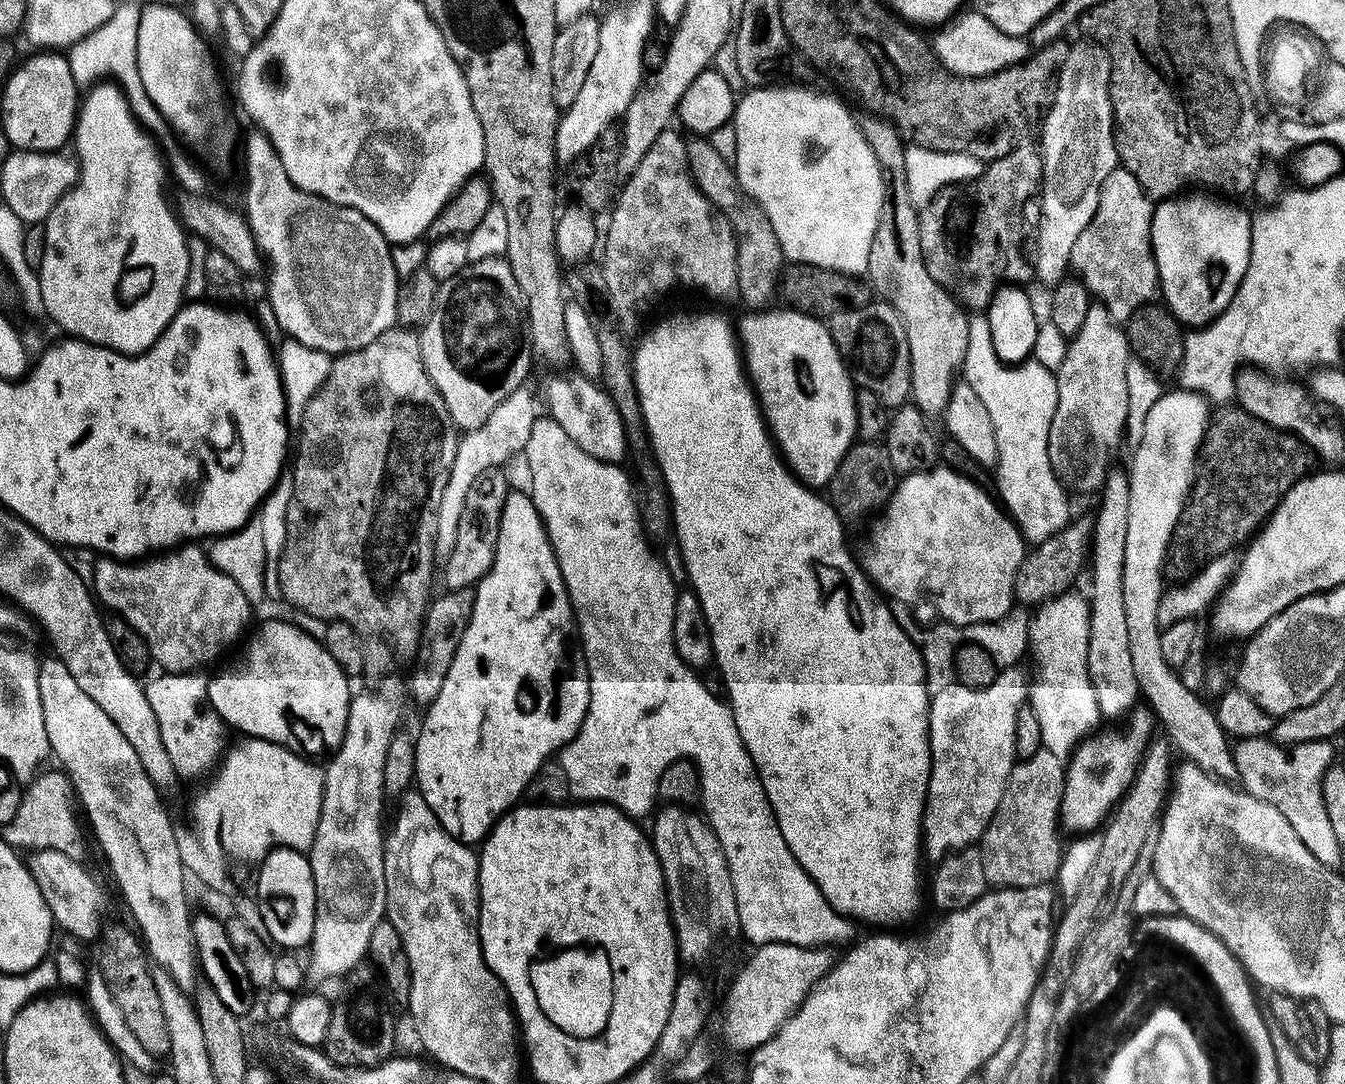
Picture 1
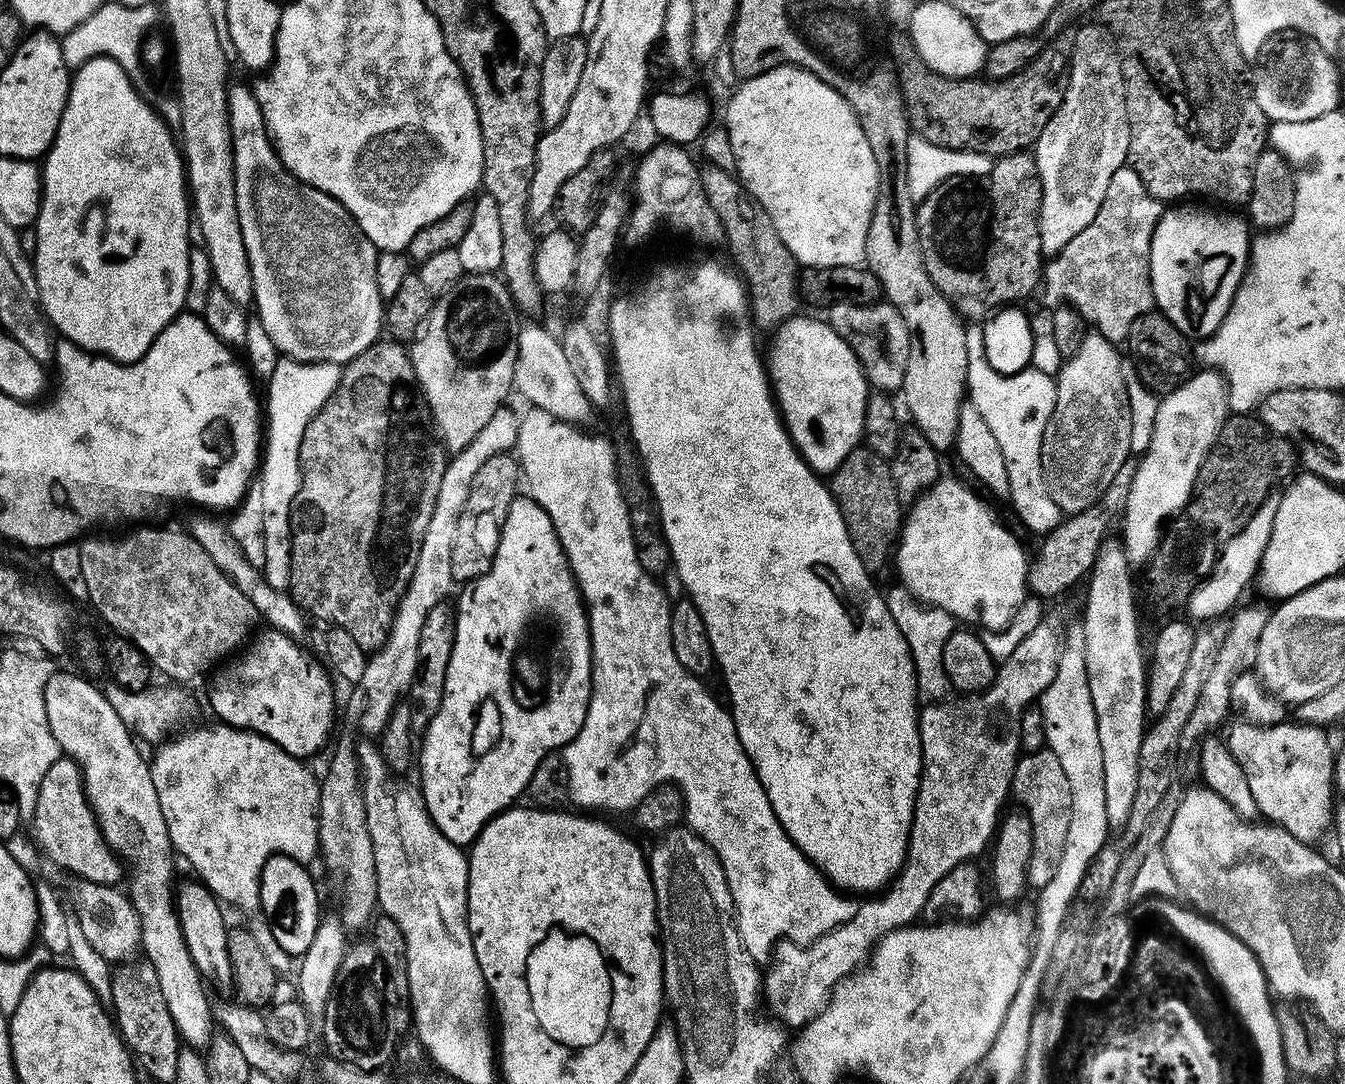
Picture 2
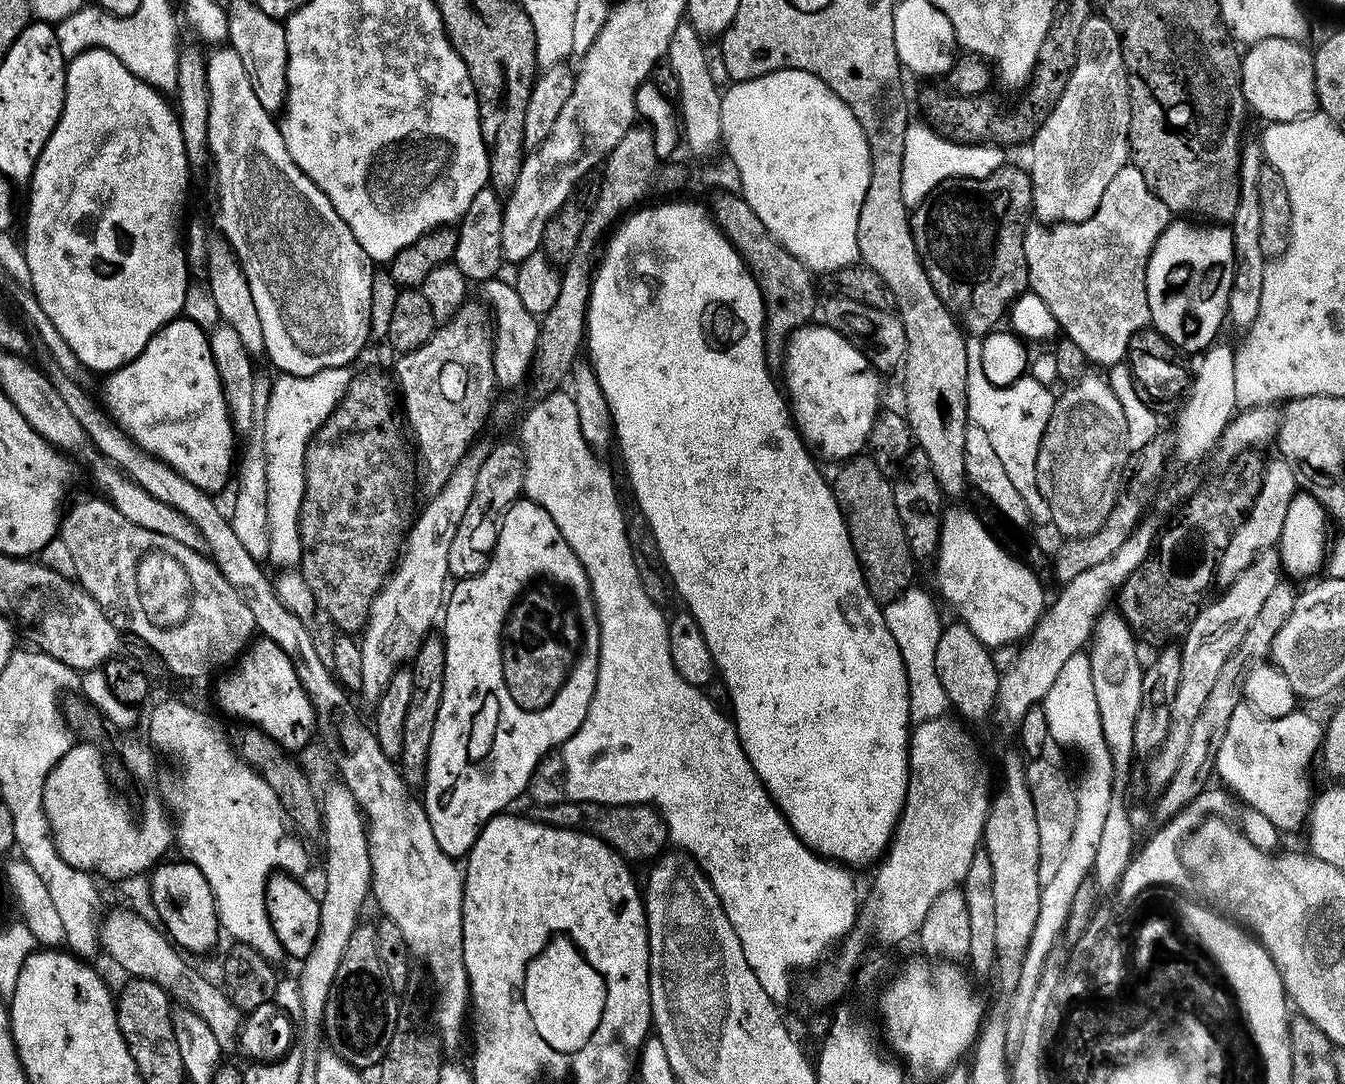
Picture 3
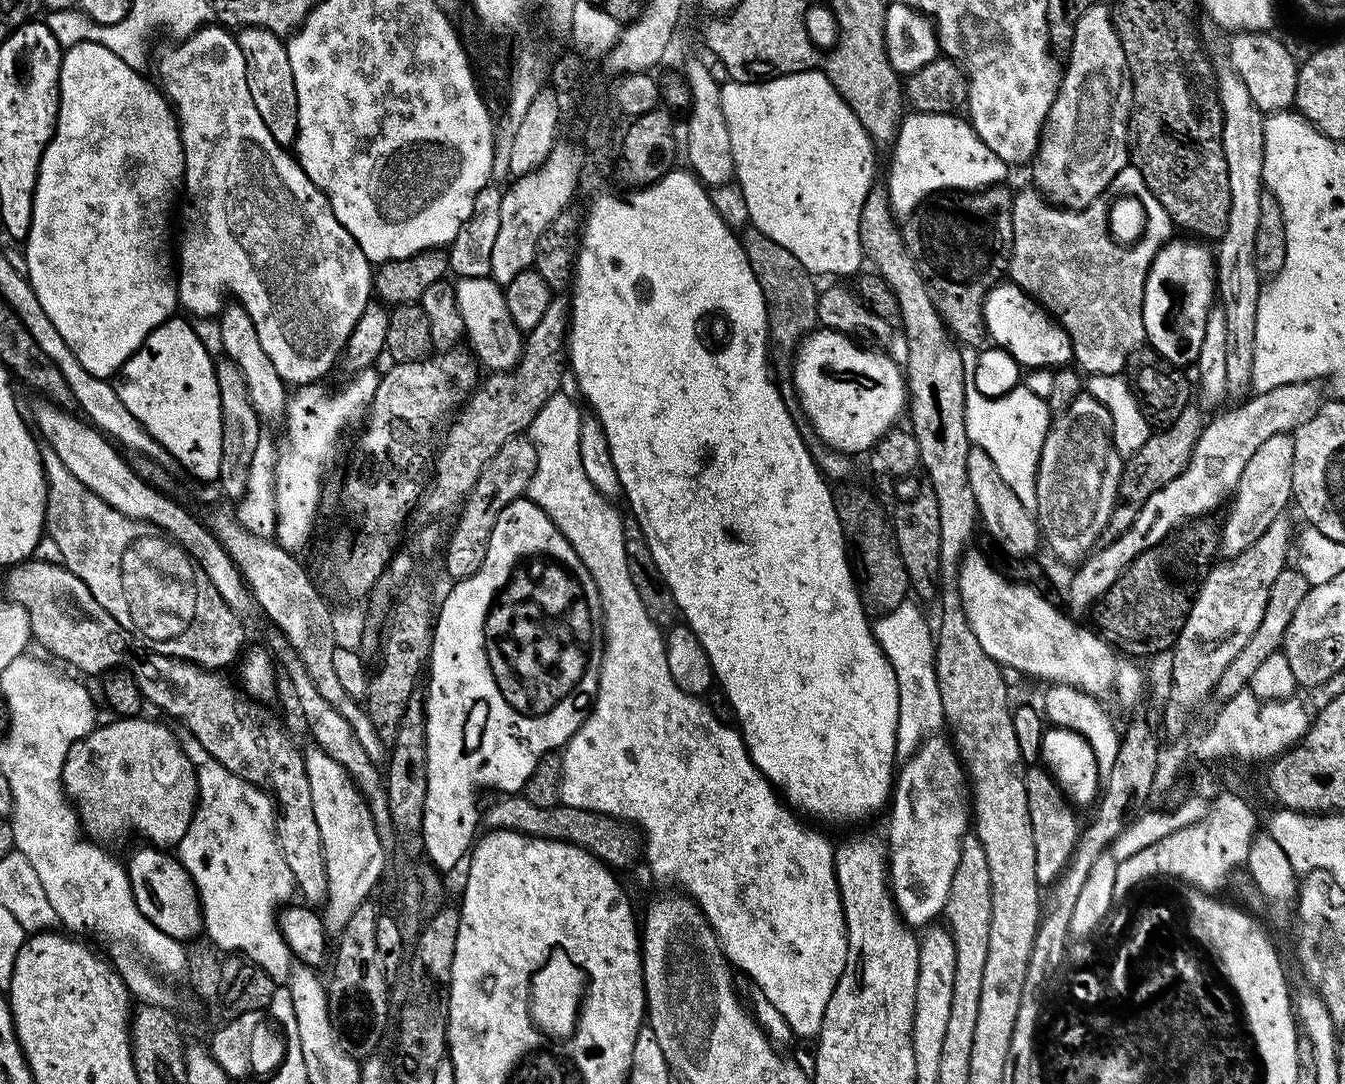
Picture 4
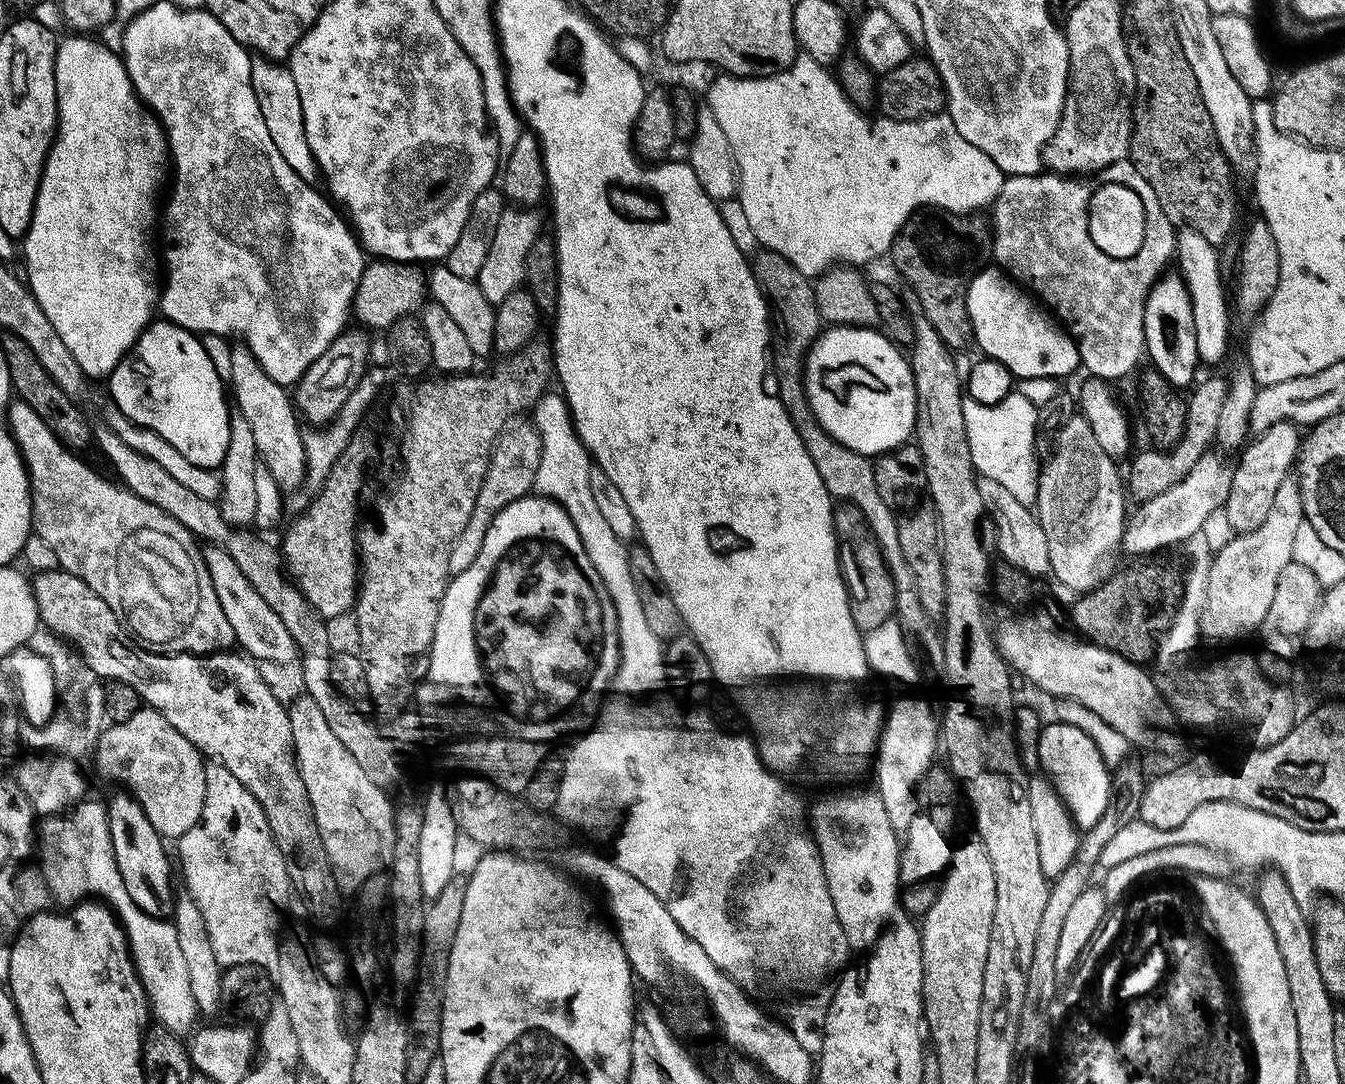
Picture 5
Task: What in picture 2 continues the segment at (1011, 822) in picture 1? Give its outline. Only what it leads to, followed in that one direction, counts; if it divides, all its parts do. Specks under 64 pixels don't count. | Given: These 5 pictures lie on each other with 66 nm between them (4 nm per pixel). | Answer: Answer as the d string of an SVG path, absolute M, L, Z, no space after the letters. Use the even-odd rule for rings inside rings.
M1041 750L1027 757L1028 765L1022 772L1032 776L1032 789L1028 792L1028 820L1032 830L1032 856L1028 859L1027 883L1033 889L1044 888L1058 870L1063 856L1067 830L1070 829L1071 794L1066 775L1063 774L1060 760L1051 750Z

